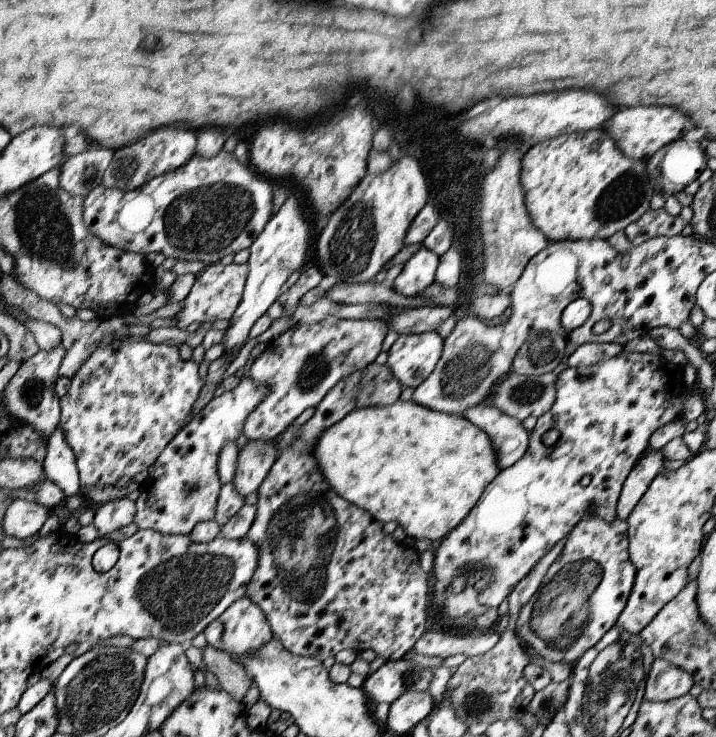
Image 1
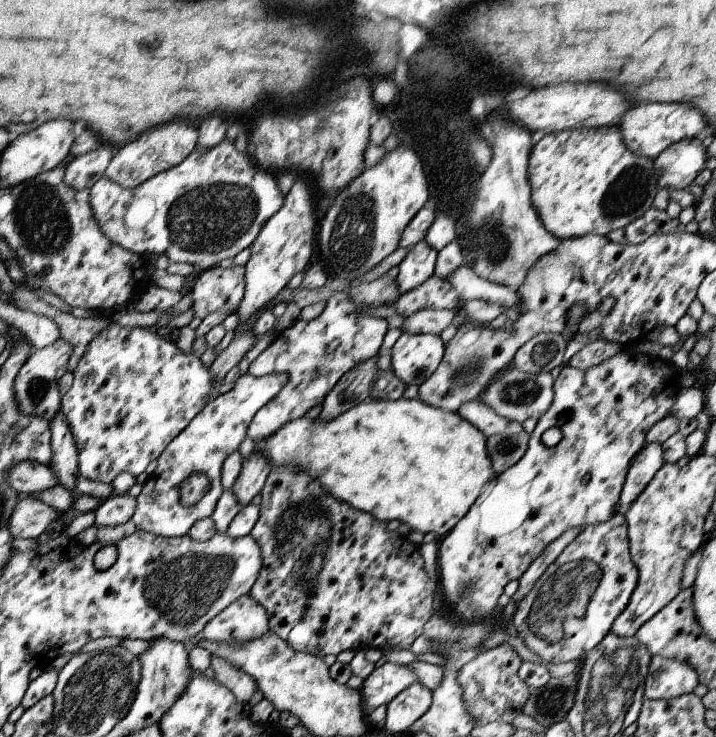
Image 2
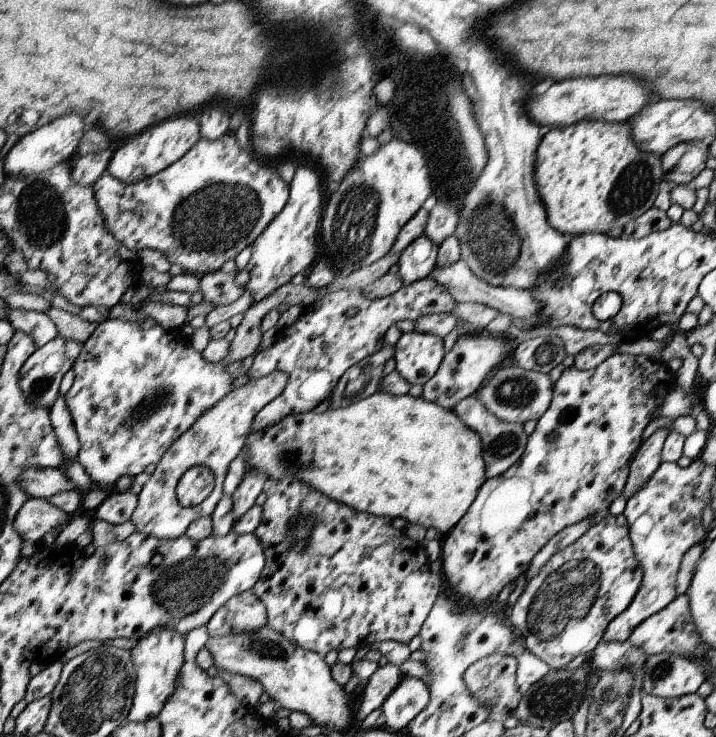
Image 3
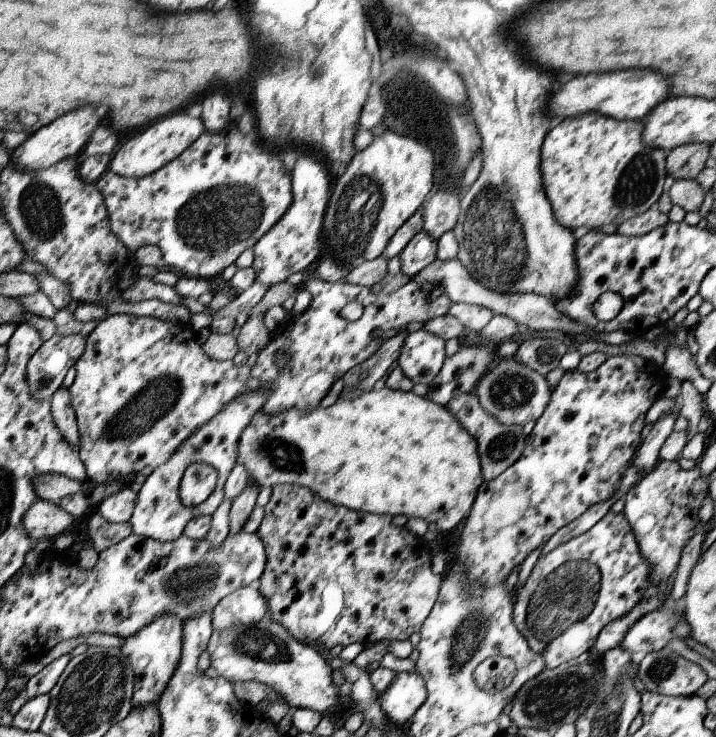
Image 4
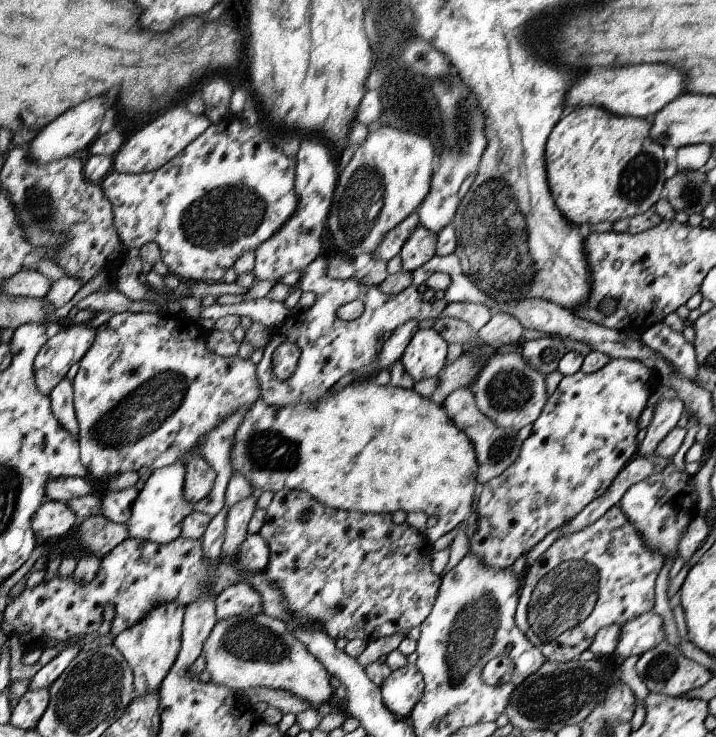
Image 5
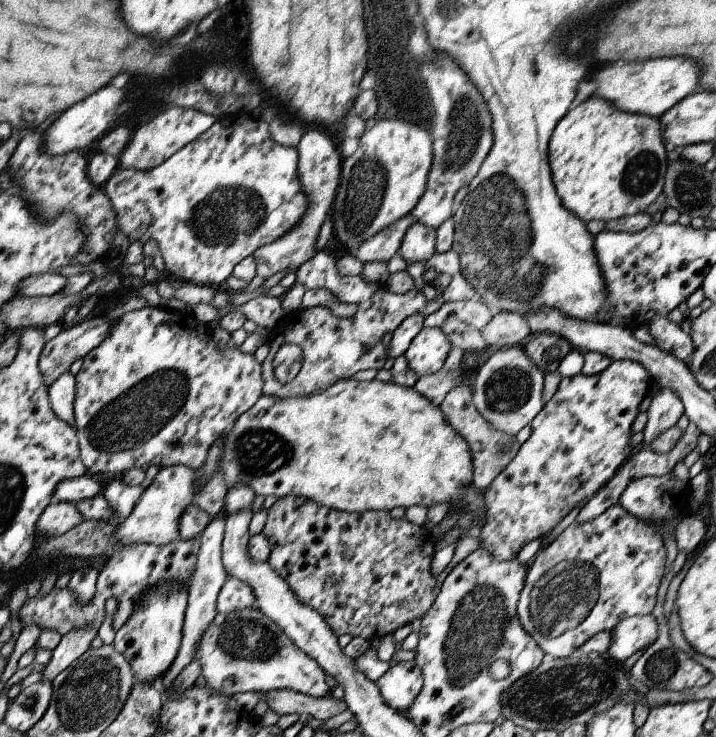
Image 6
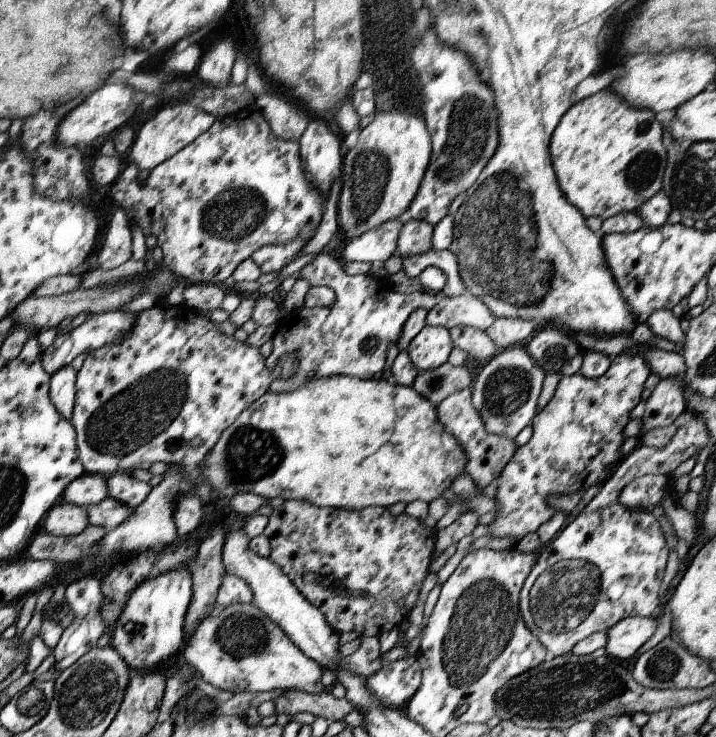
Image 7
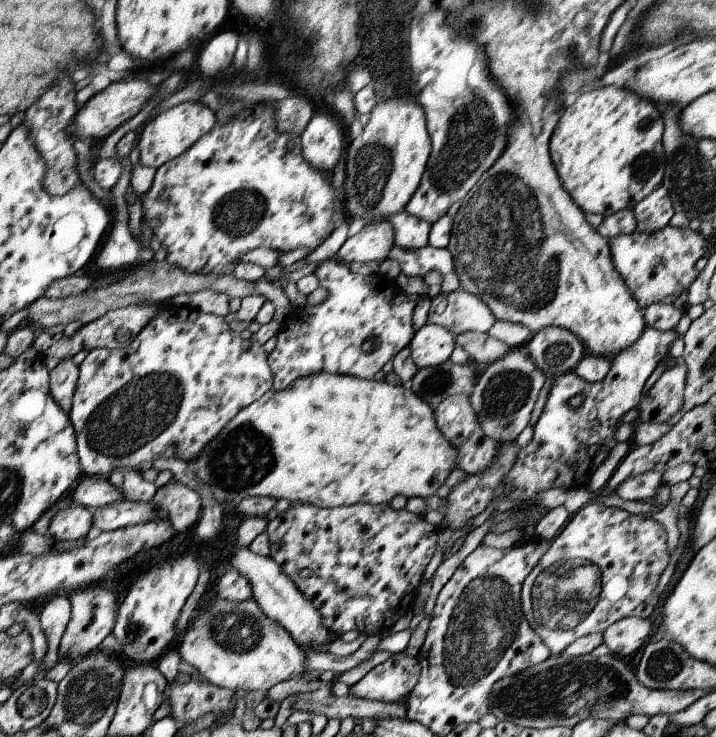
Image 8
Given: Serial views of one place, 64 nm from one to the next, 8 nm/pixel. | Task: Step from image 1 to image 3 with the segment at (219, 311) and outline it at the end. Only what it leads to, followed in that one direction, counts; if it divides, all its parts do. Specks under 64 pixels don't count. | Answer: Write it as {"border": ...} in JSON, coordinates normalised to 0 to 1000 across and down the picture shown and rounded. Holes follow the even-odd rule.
{"border":[[[310,366],[291,369],[279,379],[279,393],[286,410],[292,410],[300,418],[327,412],[338,399],[342,389],[328,383],[334,366],[316,370]]]}

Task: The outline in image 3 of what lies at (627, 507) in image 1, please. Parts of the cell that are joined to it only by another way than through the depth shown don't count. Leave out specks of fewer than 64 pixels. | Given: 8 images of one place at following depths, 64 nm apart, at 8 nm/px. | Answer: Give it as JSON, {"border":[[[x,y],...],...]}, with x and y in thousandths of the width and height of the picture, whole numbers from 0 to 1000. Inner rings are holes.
{"border":[[[919,581],[908,594],[894,604],[878,628],[878,645],[870,662],[873,678],[885,673],[919,638],[925,630],[923,613],[927,598],[937,586],[937,581]]]}

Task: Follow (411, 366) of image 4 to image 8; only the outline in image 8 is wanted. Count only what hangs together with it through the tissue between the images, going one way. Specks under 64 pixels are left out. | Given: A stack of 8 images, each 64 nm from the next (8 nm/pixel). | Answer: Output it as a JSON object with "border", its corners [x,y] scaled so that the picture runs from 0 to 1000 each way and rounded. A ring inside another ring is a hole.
{"border":[[[589,442],[573,464],[574,486],[584,499],[606,498],[624,491],[637,469],[635,457],[617,442]]]}

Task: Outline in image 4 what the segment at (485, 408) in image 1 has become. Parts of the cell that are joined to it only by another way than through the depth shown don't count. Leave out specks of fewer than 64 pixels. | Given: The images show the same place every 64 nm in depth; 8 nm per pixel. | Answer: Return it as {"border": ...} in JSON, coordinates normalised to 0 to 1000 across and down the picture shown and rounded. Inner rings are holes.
{"border":[[[662,532],[631,540],[626,545],[624,554],[634,562],[634,567],[648,578],[651,586],[665,596],[676,653],[690,651],[729,619],[736,593],[729,586],[729,578],[707,578],[696,573],[690,564],[682,562],[670,551],[669,540]]]}

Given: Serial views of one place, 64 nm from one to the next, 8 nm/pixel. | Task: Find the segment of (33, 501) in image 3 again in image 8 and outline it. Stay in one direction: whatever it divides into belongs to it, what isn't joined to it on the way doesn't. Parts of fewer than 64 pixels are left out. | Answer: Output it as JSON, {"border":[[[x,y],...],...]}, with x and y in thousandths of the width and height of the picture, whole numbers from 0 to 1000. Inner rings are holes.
{"border":[[[103,681],[77,699],[66,725],[75,734],[115,734],[130,722],[130,695],[131,692]]]}

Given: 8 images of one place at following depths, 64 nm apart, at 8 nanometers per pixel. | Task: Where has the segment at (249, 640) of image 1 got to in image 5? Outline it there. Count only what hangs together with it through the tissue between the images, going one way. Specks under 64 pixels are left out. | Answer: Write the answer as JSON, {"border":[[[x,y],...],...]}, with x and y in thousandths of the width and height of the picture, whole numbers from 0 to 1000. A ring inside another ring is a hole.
{"border":[[[328,786],[302,810],[302,839],[355,839],[369,830],[360,801],[338,786]]]}

